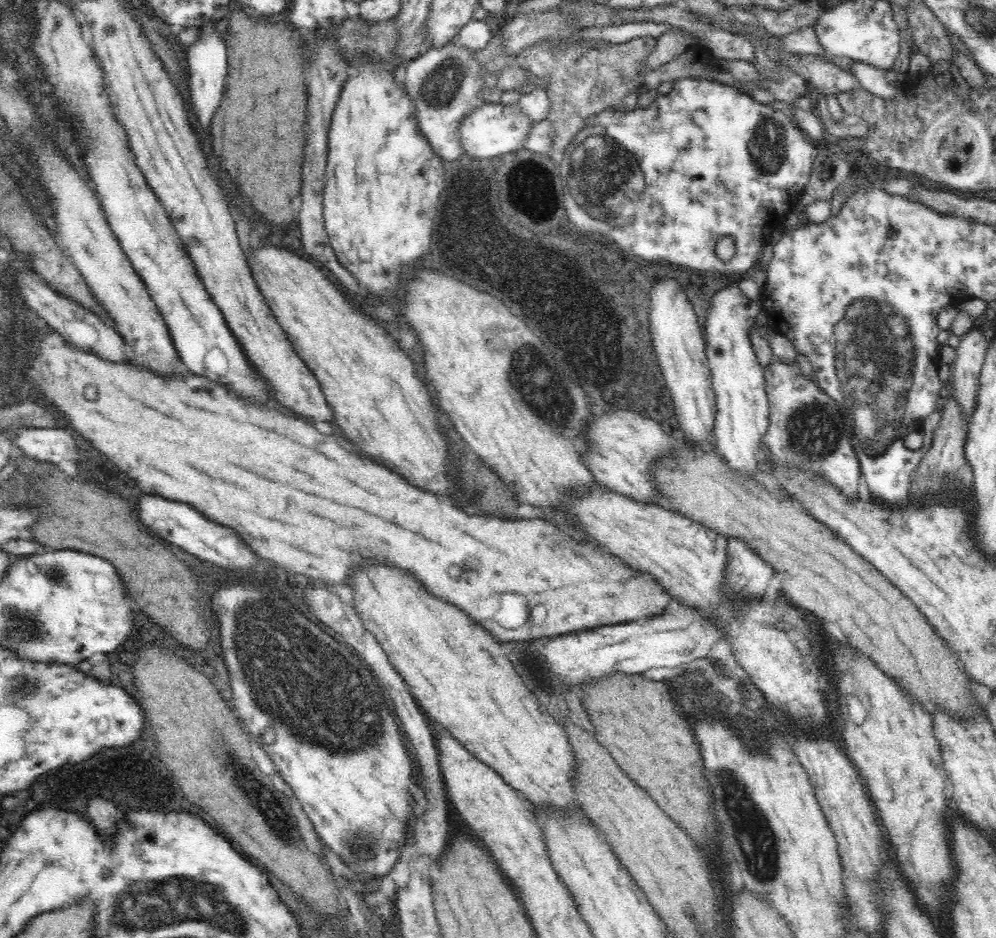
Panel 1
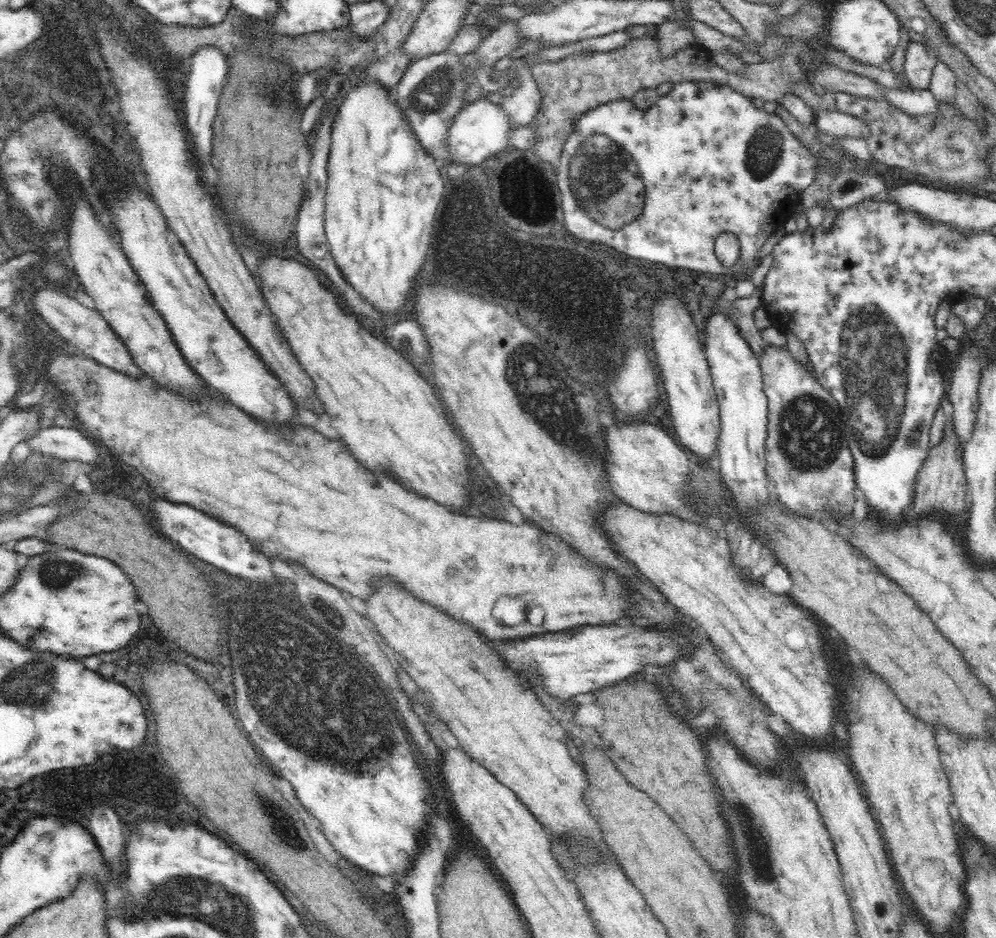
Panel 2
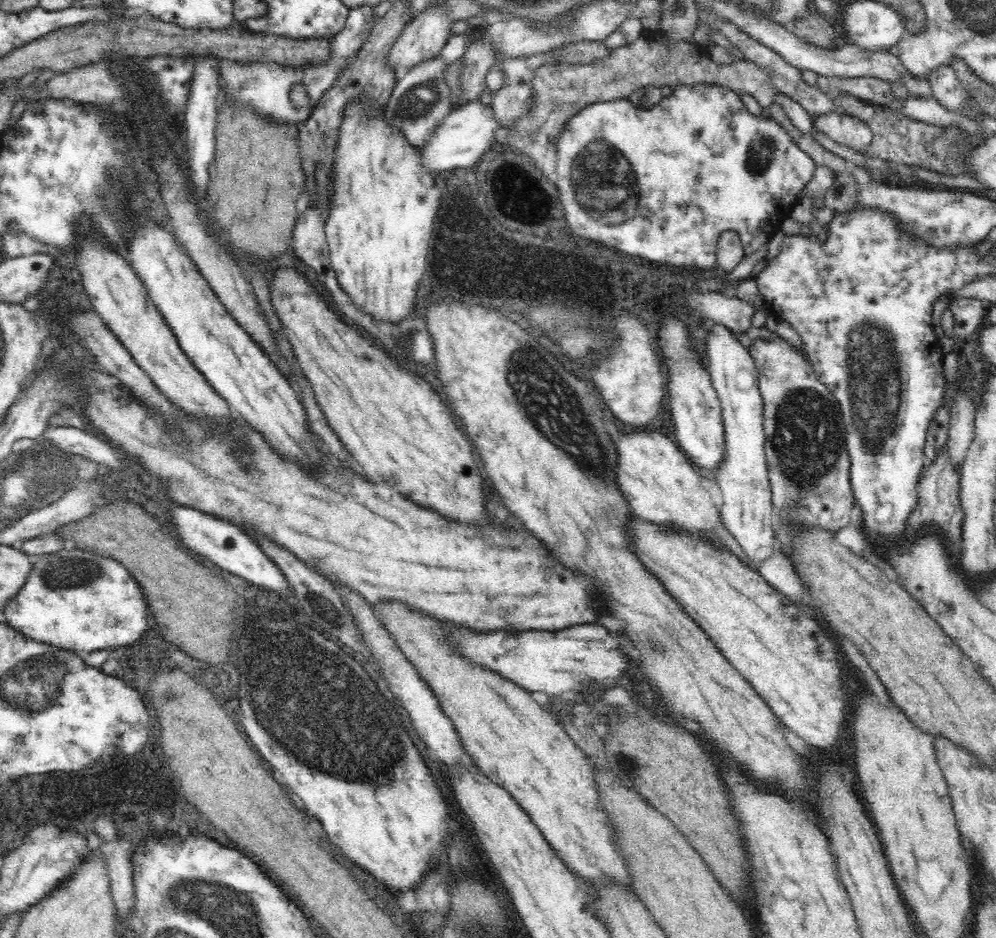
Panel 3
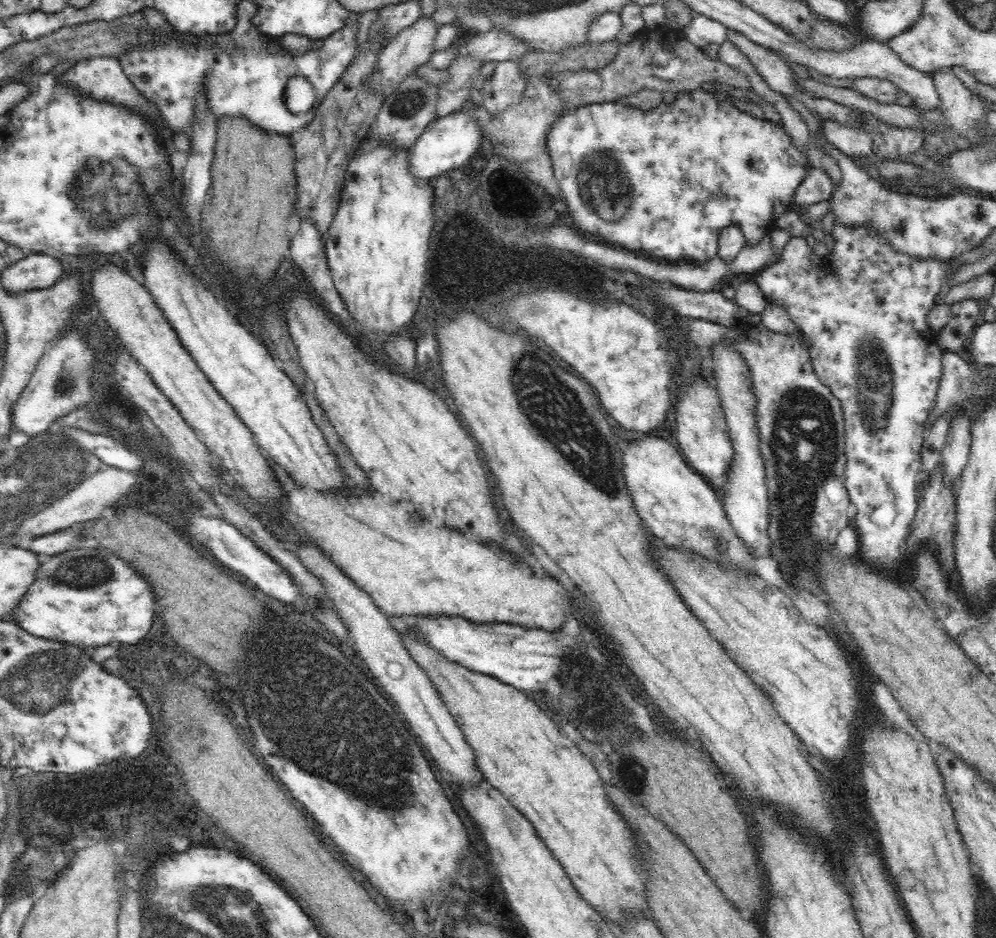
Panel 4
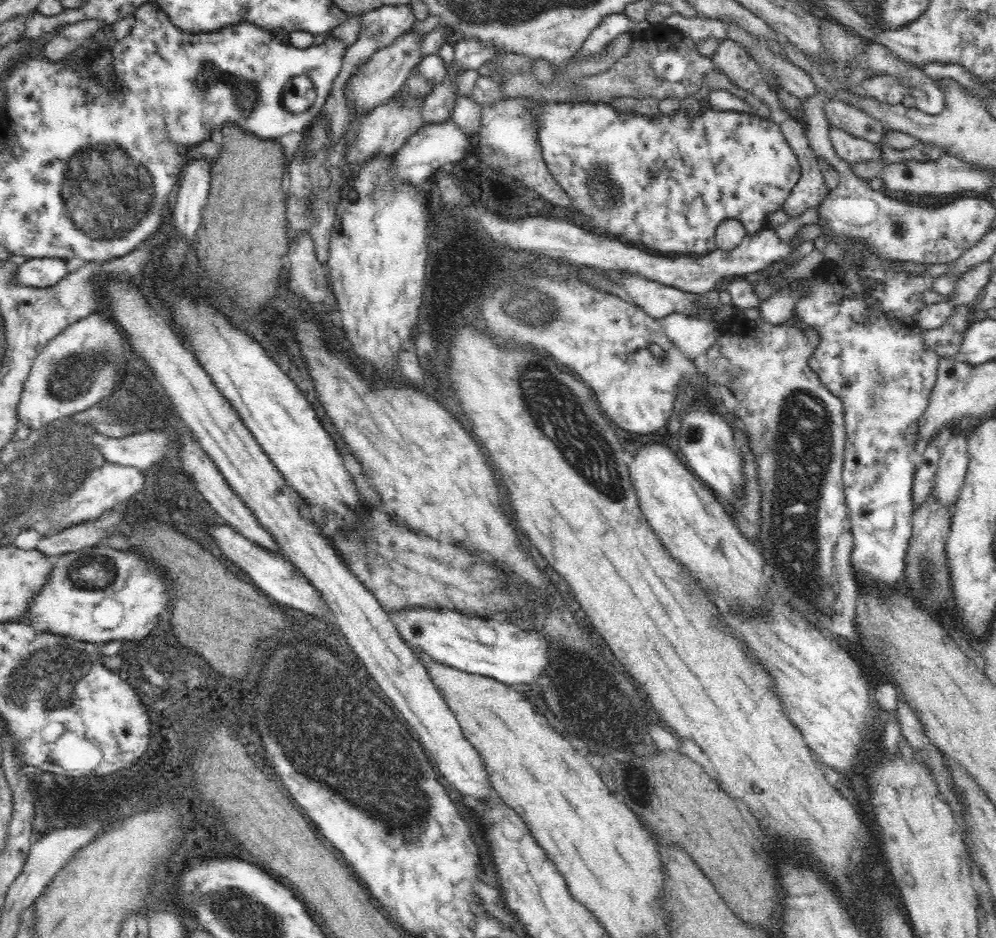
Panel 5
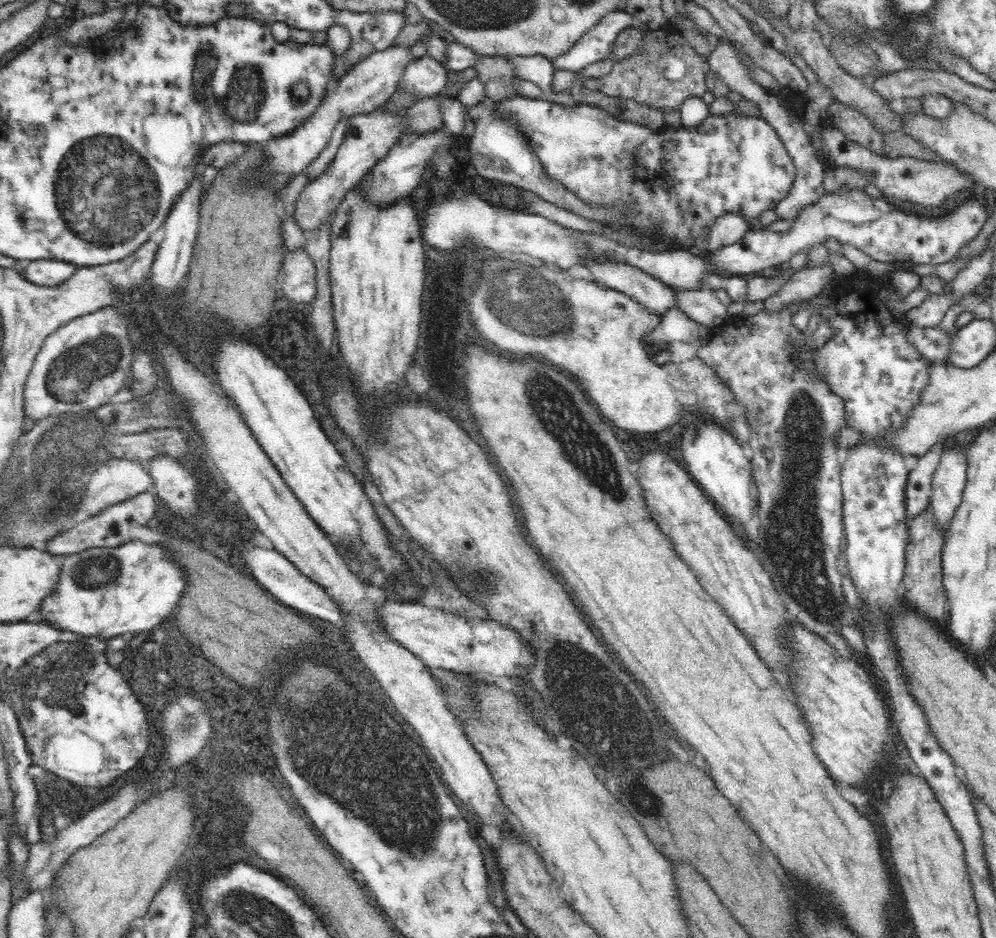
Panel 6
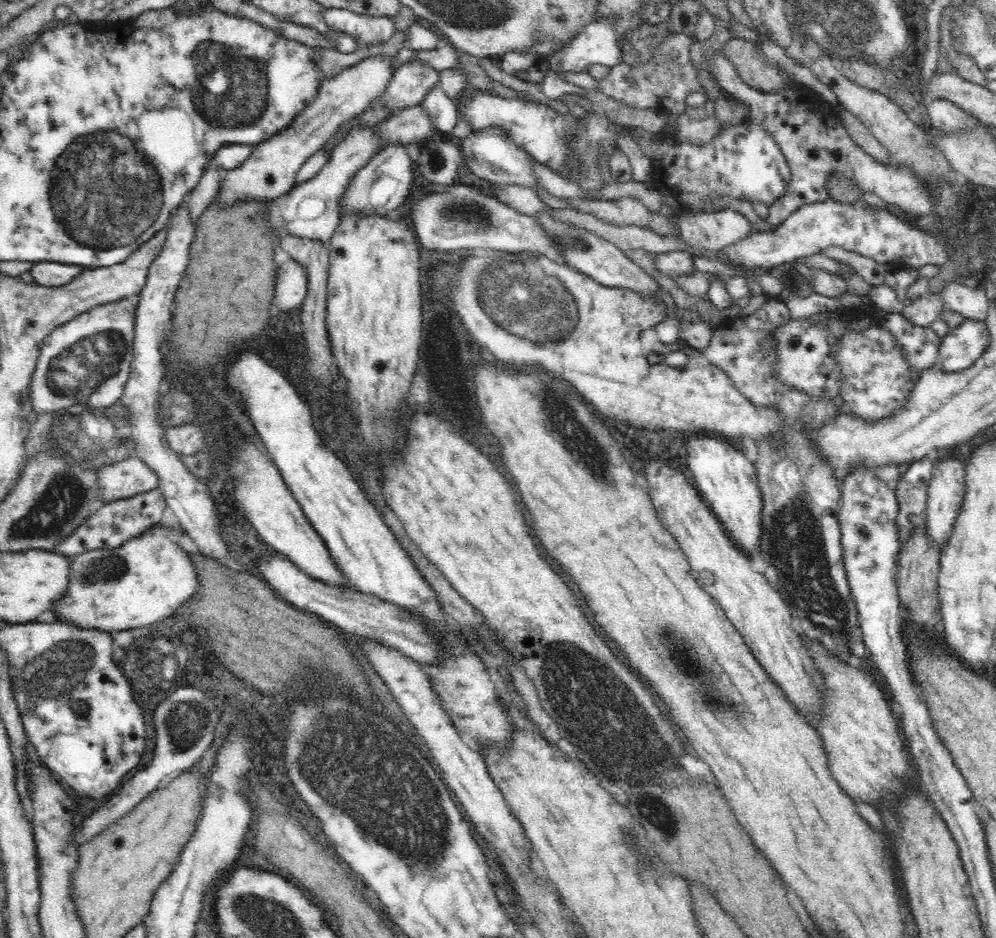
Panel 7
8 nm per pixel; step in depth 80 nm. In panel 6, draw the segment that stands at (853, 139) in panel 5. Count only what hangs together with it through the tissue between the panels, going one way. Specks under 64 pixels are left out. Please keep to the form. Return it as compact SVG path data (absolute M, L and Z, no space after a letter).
M827 124L823 130L825 138L825 154L831 158L837 166L855 167L863 169L870 174L869 181L875 183L877 188L885 193L885 196L893 196L902 201L911 201L925 206L940 205L947 196L964 190L966 186L978 185L975 178L969 172L962 170L951 160L936 157L932 161L919 160L914 157L904 156L891 159L880 150L866 148L861 142L850 140L841 130Z

